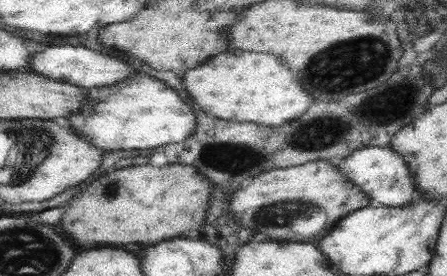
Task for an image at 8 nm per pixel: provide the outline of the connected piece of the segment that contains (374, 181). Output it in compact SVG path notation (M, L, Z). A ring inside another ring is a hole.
M364 147L352 153L339 166L339 171L353 181L370 198L370 206L408 208L418 200L411 171L404 158L389 147Z

